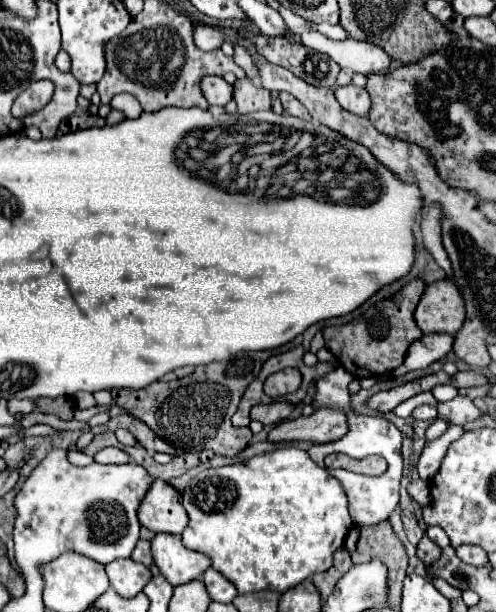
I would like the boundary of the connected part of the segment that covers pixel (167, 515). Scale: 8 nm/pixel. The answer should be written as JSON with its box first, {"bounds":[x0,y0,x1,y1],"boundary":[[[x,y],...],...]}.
{"bounds":[139,480,187,536],"boundary":[[[155,480],[139,506],[141,526],[153,532],[179,536],[187,526],[187,512],[181,506],[181,494],[165,480]]]}

